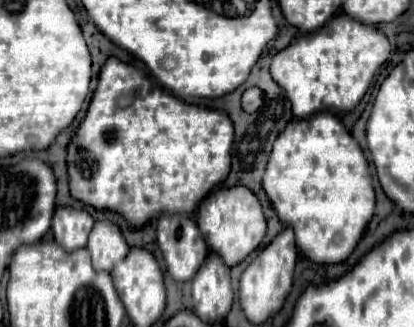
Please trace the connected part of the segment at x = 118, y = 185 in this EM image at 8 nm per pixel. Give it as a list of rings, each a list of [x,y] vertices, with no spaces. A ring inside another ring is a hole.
[[[108,58],[106,64],[100,70],[98,78],[98,88],[94,90],[94,96],[90,100],[88,112],[80,126],[76,128],[72,140],[66,146],[66,162],[68,162],[68,174],[70,174],[70,194],[78,198],[84,204],[90,204],[94,208],[108,208],[118,214],[122,214],[132,226],[142,226],[150,218],[158,214],[192,214],[198,208],[198,202],[218,186],[226,174],[230,172],[230,150],[232,150],[232,140],[234,140],[234,126],[232,120],[226,112],[220,110],[210,110],[210,108],[200,108],[196,104],[186,104],[178,96],[166,92],[162,86],[156,86],[144,72],[140,72],[136,66],[126,64],[118,58]]]

